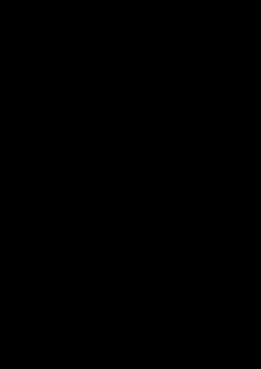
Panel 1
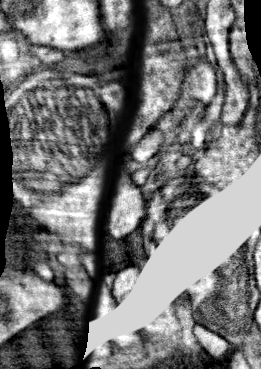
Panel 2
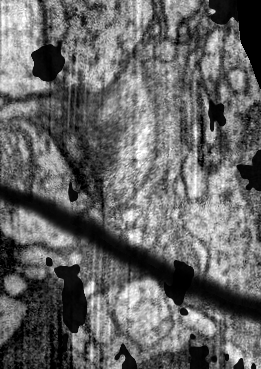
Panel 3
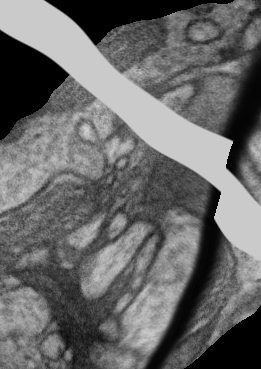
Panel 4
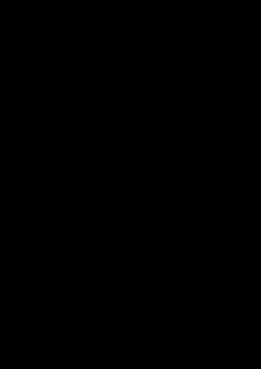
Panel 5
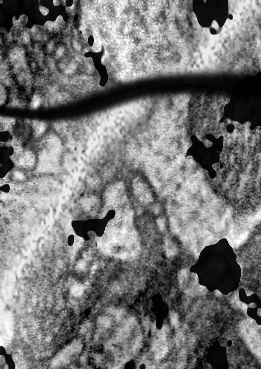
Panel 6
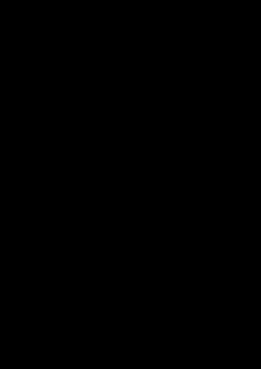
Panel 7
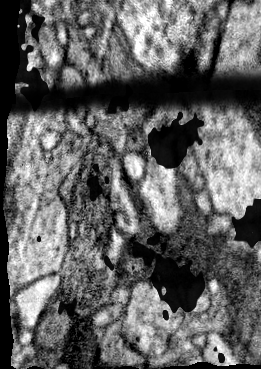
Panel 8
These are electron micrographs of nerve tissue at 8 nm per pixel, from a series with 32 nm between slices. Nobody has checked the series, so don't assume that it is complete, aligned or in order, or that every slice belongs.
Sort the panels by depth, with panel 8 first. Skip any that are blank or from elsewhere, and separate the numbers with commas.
8, 4, 6, 3, 2

